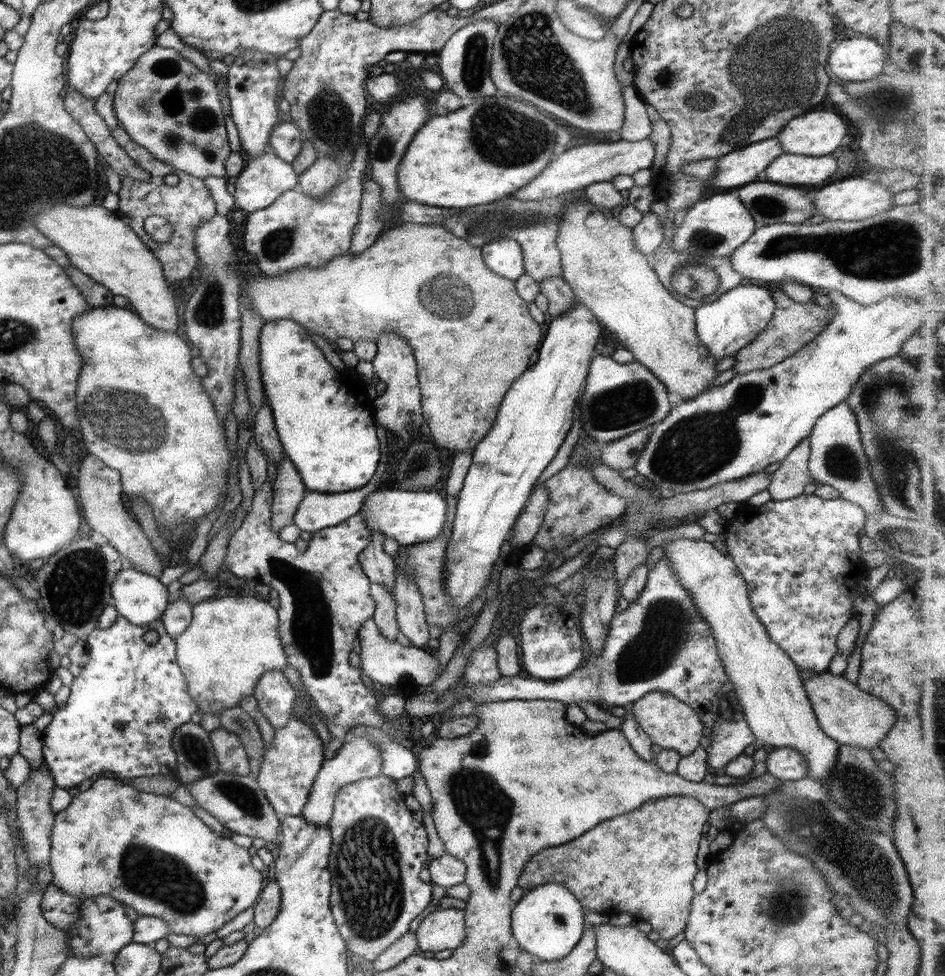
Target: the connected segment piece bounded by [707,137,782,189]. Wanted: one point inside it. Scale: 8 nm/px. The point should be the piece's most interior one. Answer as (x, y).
(734, 170)

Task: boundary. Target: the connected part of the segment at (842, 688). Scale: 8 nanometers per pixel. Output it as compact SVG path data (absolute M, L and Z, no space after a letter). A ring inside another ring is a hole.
M824 671L805 680L803 686L820 728L839 746L854 745L871 750L878 747L878 743L895 723L893 708L858 689L857 684L848 681L842 674L833 675L829 671Z

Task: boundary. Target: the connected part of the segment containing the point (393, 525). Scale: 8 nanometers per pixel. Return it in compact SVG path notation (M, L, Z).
M394 488L370 492L366 495L359 512L367 529L381 532L385 538L393 538L402 547L426 542L444 530L446 498L438 491L410 491Z

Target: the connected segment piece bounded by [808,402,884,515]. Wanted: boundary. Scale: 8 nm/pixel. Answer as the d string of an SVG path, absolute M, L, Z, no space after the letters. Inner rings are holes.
M845 402L837 404L823 414L814 425L809 436L809 474L817 484L832 486L840 496L865 510L865 514L876 514L883 510L880 493L871 475L870 463L861 443L856 416Z

